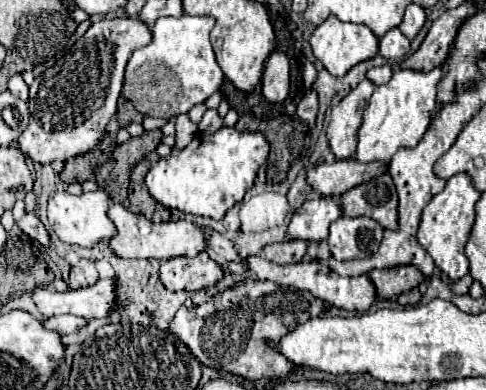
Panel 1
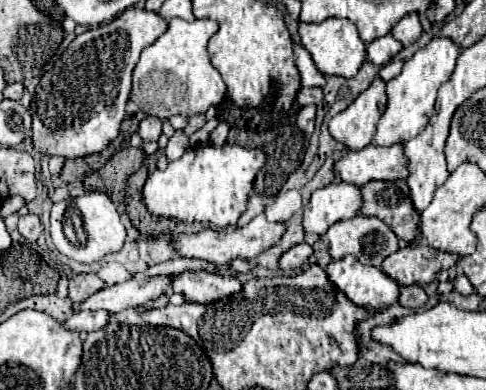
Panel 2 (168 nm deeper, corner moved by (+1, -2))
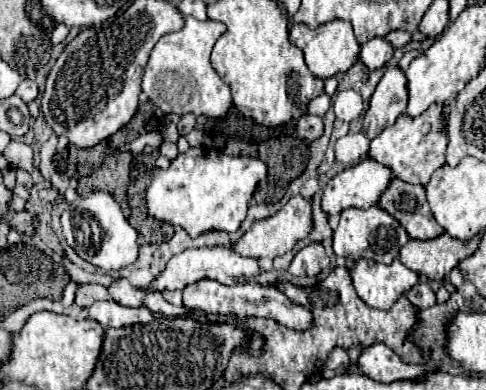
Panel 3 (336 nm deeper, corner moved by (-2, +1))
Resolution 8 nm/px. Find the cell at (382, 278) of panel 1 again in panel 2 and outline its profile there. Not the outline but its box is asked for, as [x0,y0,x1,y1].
[381,242,459,286]

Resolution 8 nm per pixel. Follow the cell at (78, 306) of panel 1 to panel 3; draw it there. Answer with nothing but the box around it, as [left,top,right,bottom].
[140,245,260,291]

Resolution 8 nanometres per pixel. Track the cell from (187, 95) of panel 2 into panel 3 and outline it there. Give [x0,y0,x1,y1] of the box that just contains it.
[142,17,232,117]

